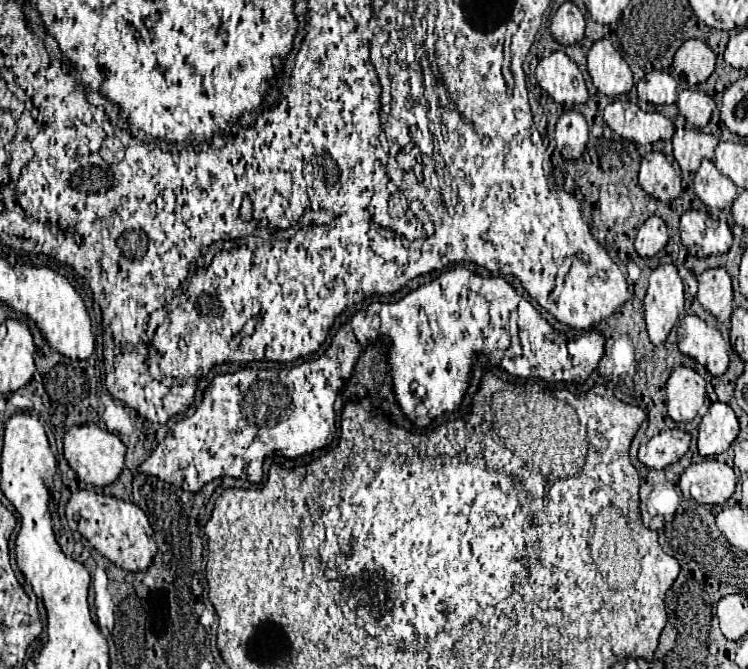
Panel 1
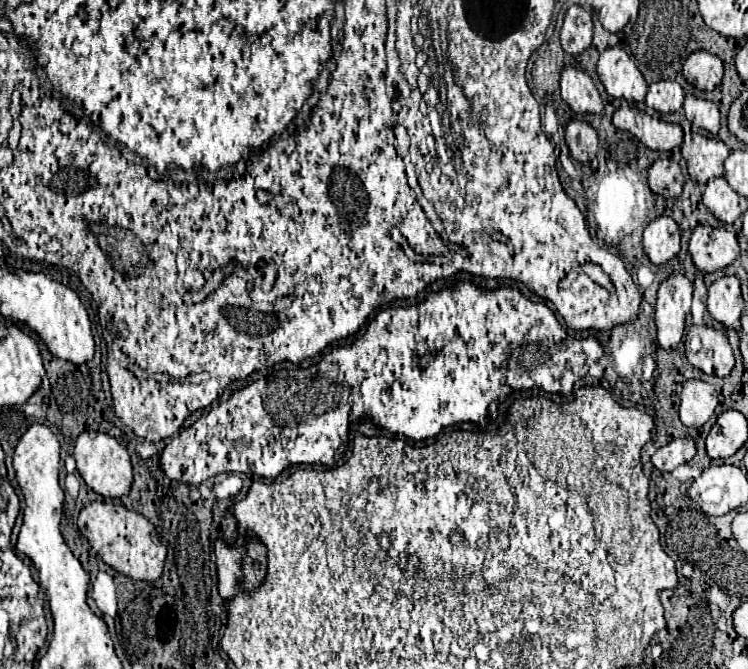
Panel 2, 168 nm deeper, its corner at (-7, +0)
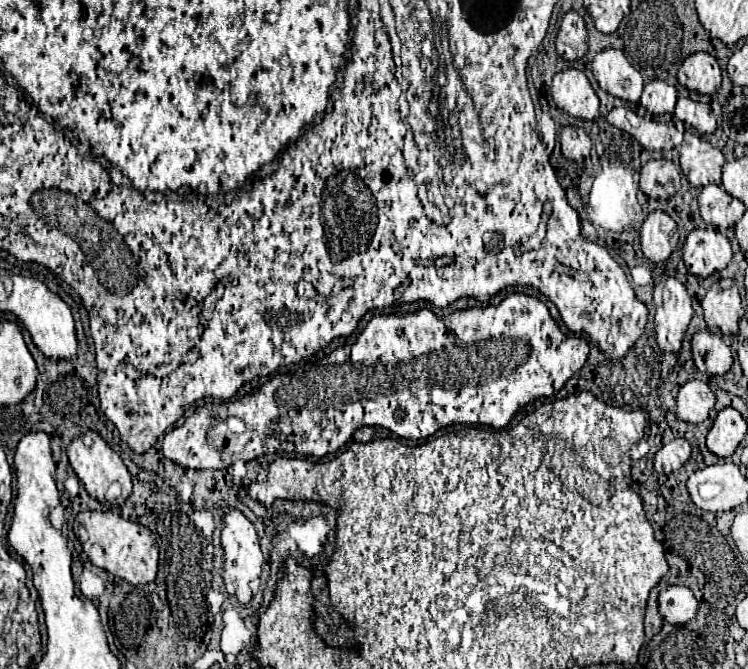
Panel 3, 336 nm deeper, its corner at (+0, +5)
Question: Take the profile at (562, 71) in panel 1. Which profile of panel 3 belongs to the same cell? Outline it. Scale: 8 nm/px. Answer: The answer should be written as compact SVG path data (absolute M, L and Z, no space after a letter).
M582 70L558 72L552 80L552 98L570 116L594 120L598 116L598 96Z

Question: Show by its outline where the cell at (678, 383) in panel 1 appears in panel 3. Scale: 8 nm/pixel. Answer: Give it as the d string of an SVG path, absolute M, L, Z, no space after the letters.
M702 380L686 382L676 398L676 416L690 424L700 424L710 416L716 404L716 396Z

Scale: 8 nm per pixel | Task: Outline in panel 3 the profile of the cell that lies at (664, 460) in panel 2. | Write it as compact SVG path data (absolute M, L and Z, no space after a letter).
M676 438L664 444L654 456L654 470L660 474L670 474L678 470L690 458L690 444L684 438Z

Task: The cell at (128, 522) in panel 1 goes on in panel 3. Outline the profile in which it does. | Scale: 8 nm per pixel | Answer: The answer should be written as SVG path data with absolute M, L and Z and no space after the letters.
M86 510L80 512L74 520L74 534L78 536L84 552L92 560L92 564L104 568L106 572L124 578L130 584L146 584L156 578L158 572L158 544L154 534L138 524L132 522L116 512L100 512L100 510Z

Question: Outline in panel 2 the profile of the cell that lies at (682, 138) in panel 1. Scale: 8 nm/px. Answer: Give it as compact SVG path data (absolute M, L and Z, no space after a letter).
M687 133L681 145L681 153L687 161L691 181L707 183L713 177L723 177L723 163L729 155L729 149L723 141Z

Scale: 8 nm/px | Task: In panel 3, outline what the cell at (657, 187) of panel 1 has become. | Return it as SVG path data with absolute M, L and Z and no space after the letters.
M648 160L640 172L640 190L650 198L670 198L680 188L680 170L672 160Z

